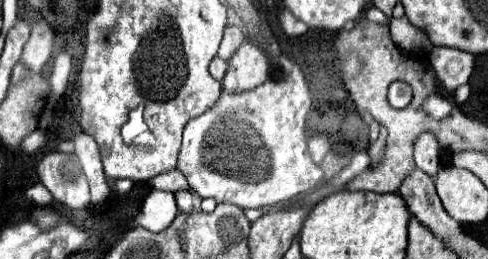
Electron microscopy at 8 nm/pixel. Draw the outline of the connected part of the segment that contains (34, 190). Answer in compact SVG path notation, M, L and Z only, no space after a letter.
M37 182L29 187L26 190L26 195L31 199L31 202L33 202L35 206L49 206L49 204L53 202L49 190L47 190L41 182Z

